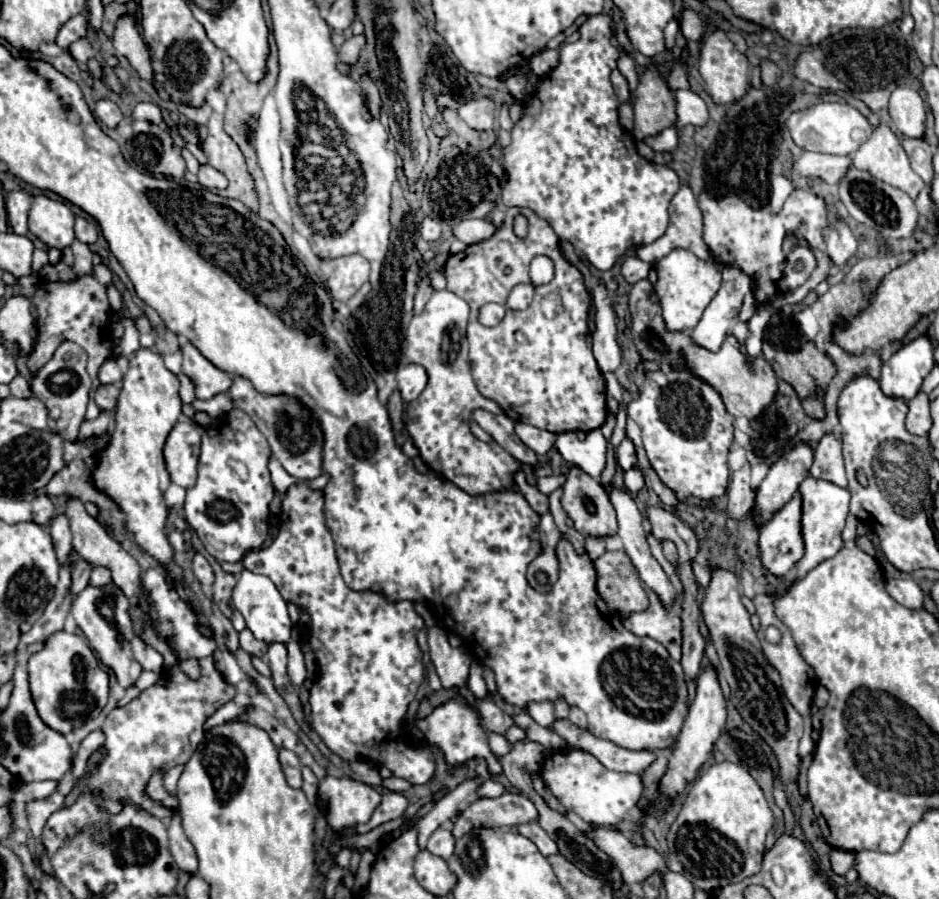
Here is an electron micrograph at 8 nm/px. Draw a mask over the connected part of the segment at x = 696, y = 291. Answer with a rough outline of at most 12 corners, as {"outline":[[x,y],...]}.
{"outline":[[691,250],[655,266],[669,330],[691,330],[721,286],[721,270]]}

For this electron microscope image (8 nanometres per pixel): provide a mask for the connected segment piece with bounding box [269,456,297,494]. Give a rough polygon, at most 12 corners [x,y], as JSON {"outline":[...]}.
{"outline":[[273,456],[269,472],[275,490],[283,494],[297,482]]}

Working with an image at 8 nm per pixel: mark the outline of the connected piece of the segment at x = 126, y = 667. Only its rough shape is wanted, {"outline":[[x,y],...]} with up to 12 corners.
{"outline":[[87,586],[71,616],[121,688],[143,670],[131,654],[129,600]]}

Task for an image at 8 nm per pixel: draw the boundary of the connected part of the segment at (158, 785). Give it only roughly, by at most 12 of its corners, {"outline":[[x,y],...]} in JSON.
{"outline":[[165,772],[153,774],[145,786],[147,798],[179,812],[179,802],[163,786]]}

